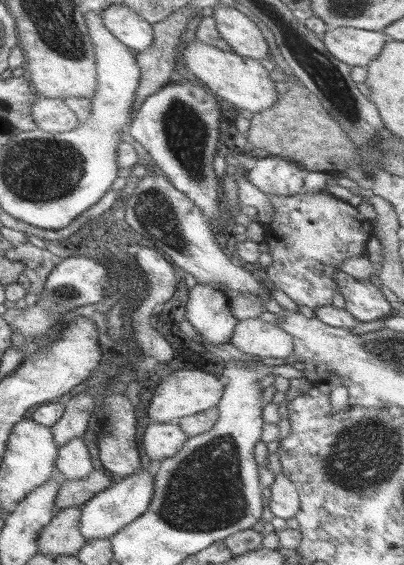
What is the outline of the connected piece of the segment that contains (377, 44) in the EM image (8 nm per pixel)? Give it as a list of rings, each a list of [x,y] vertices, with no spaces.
[[[340,26],[323,33],[325,49],[346,66],[366,68],[381,52],[388,37],[382,31]]]

